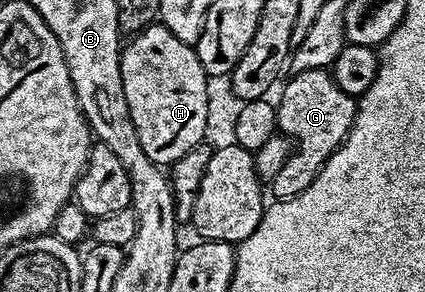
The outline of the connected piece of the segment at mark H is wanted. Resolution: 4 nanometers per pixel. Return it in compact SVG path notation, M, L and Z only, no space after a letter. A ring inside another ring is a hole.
M155 24L129 39L130 42L121 47L122 79L124 80L124 96L128 96L128 108L132 116L132 124L136 124L136 136L140 136L140 148L148 152L148 160L166 168L184 152L196 148L205 136L205 125L208 122L207 72L200 64L195 47L184 44L168 32L168 28Z

